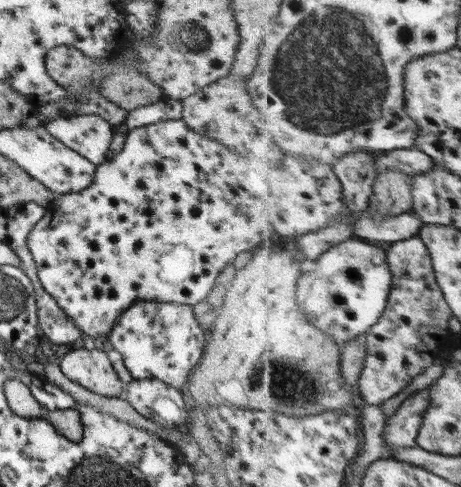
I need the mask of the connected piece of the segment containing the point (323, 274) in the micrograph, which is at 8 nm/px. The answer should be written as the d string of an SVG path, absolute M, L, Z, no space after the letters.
M359 237L335 244L323 254L314 271L304 273L298 284L299 303L307 318L319 330L333 337L339 345L367 336L377 326L394 288L394 274L390 269L388 251Z

